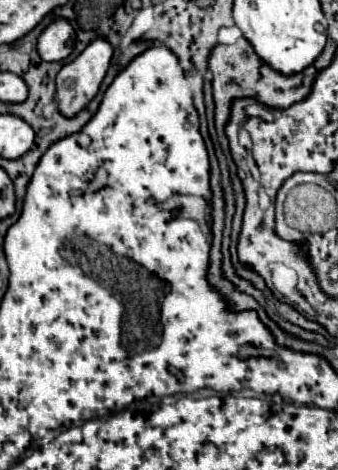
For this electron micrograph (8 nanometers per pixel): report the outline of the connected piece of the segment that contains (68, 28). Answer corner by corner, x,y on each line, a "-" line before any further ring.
56,19
38,37
38,53
44,61
60,61
72,53
74,43
76,35
72,25
64,19

